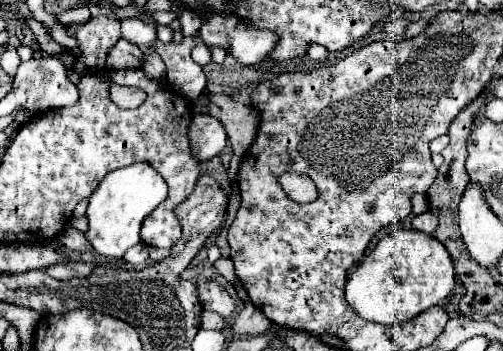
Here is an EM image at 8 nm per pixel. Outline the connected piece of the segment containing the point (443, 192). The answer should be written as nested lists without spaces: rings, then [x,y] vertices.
[[[481,98],[473,100],[473,104],[469,104],[467,108],[463,108],[463,110],[457,114],[457,118],[451,122],[451,126],[449,126],[449,130],[447,130],[447,136],[451,138],[451,142],[449,142],[449,146],[441,152],[445,160],[443,160],[439,172],[437,172],[437,178],[435,178],[433,186],[427,190],[429,210],[435,208],[435,214],[437,214],[437,218],[439,218],[439,226],[437,226],[437,230],[435,230],[435,238],[437,238],[437,240],[443,240],[441,234],[453,234],[453,236],[449,236],[449,240],[447,240],[447,248],[449,248],[449,252],[451,252],[451,258],[471,258],[469,252],[467,252],[467,248],[463,246],[463,242],[461,242],[461,240],[457,240],[459,244],[455,242],[455,232],[449,230],[449,224],[457,224],[457,204],[459,204],[459,200],[461,200],[461,192],[465,190],[465,184],[469,182],[469,176],[467,176],[467,172],[465,172],[465,136],[469,136],[469,128],[471,128],[473,116],[479,112],[481,106],[483,106]]]

